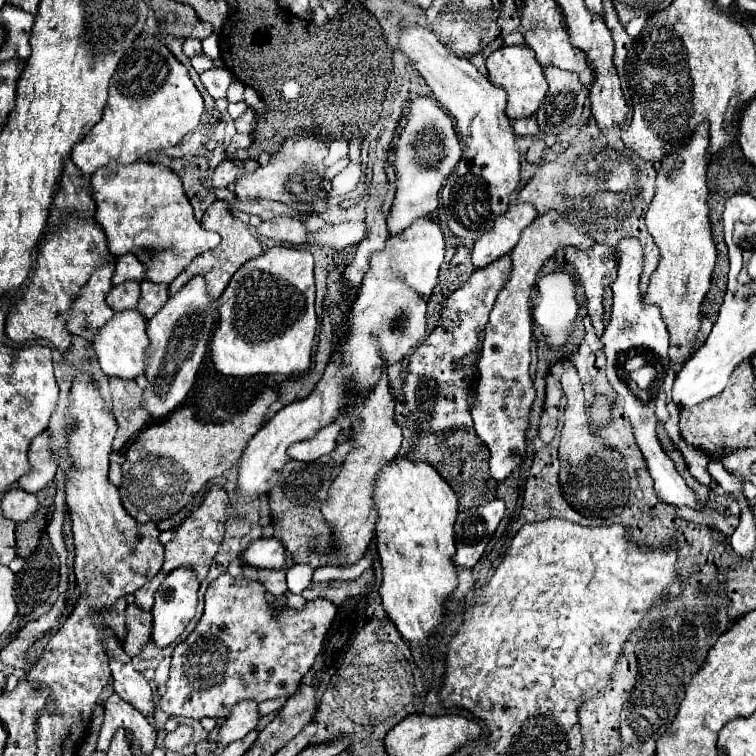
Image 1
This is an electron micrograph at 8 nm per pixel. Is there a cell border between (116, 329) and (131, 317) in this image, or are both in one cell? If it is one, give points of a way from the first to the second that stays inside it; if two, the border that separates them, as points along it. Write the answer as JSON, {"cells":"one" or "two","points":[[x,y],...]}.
{"cells":"one","points":[[122,322]]}

